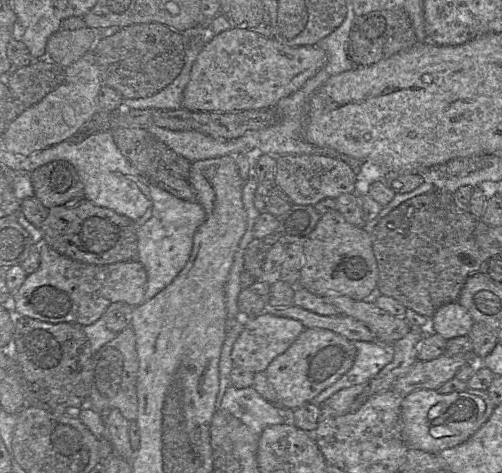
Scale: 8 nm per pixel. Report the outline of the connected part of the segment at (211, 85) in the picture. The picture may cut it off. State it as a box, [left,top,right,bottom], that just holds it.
[181,27,326,113]

